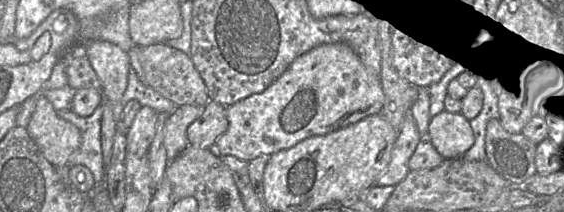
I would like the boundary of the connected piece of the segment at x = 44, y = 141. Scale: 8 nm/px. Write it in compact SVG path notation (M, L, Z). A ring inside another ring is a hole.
M41 96L26 127L27 132L40 148L45 159L54 167L68 165L70 155L78 149L81 143L80 130L70 122L60 118L50 101Z

